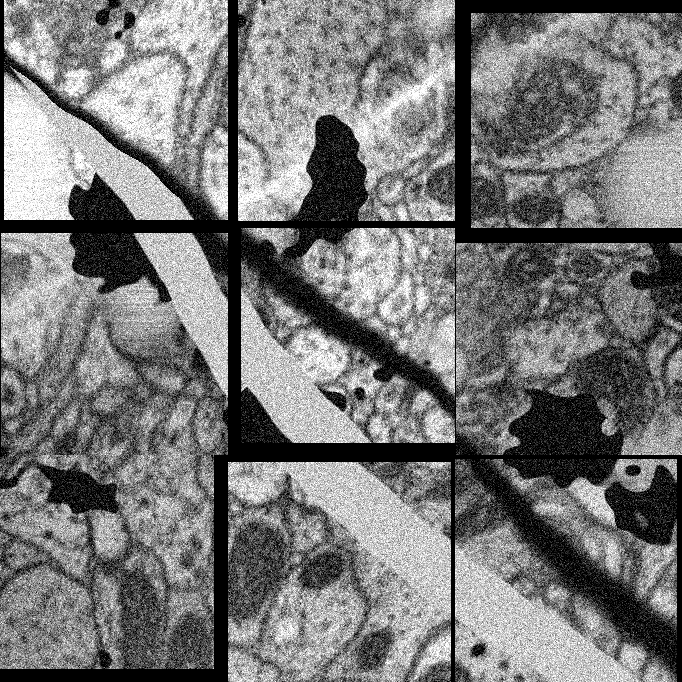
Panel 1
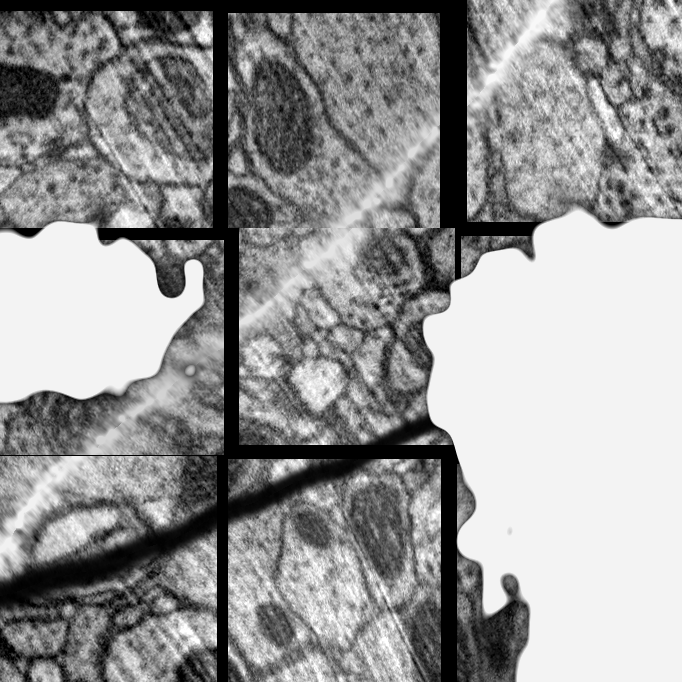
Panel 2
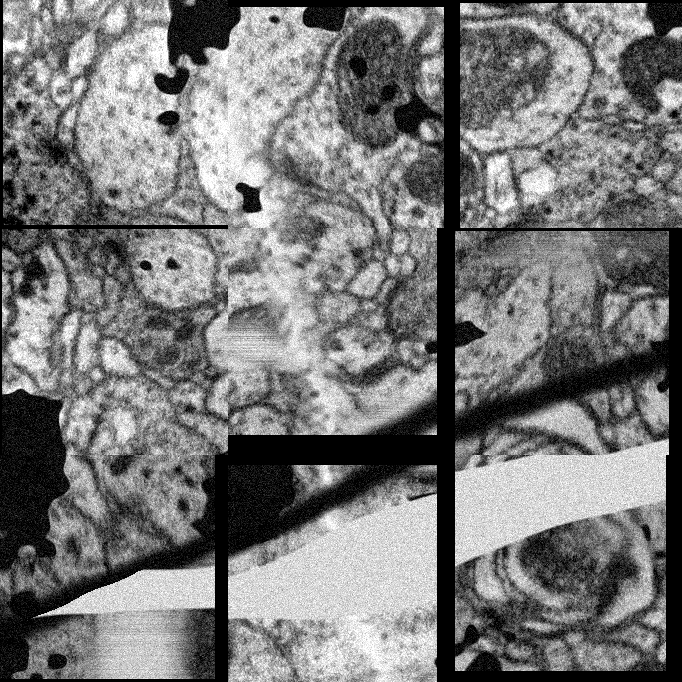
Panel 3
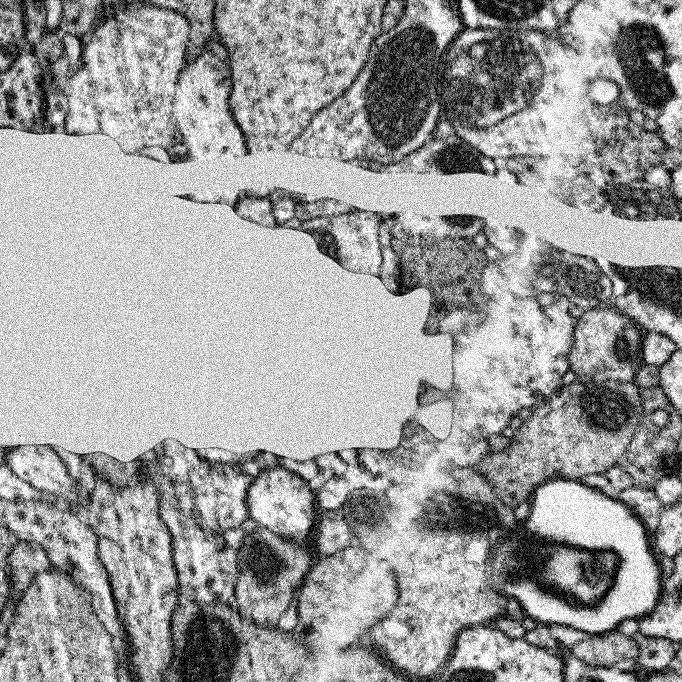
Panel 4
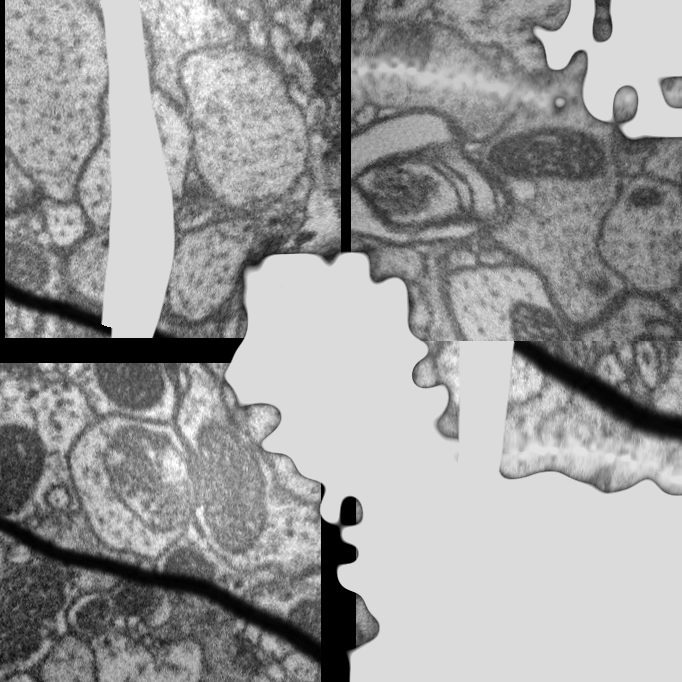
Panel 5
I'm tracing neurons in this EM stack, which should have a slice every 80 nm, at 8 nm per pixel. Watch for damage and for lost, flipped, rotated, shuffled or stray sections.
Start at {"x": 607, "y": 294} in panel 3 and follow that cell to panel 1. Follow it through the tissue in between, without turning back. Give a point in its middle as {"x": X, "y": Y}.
{"x": 656, "y": 352}

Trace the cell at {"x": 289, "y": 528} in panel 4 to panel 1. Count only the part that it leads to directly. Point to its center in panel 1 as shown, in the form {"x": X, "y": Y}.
{"x": 260, "y": 469}

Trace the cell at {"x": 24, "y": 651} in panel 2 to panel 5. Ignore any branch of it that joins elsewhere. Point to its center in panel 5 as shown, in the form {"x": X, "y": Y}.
{"x": 395, "y": 261}

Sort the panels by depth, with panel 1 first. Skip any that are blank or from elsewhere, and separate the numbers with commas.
1, 2, 3, 5, 4

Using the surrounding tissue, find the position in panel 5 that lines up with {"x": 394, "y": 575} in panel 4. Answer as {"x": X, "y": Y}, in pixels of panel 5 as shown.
{"x": 597, "y": 221}

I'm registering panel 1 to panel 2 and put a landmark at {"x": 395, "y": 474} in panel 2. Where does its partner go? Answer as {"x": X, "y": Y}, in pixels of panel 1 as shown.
{"x": 240, "y": 508}

